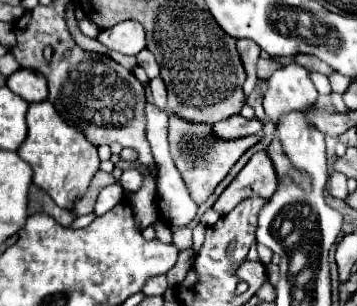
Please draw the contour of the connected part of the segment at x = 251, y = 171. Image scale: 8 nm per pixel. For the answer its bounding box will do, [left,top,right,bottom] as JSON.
[213,151,277,213]

